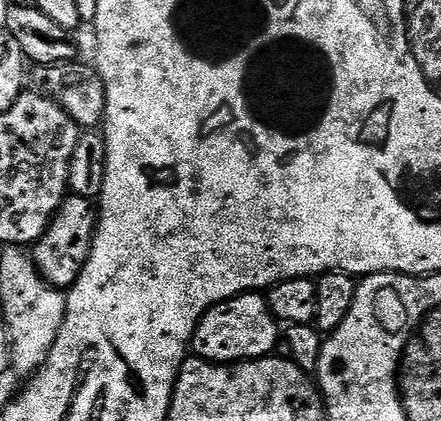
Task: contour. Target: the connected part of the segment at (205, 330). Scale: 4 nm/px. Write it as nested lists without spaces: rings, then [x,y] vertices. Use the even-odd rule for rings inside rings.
[[[245,292],[242,296],[236,296],[230,300],[224,300],[222,304],[216,304],[205,313],[205,317],[195,330],[191,348],[200,359],[215,364],[235,364],[242,360],[259,360],[262,356],[270,355],[276,349],[278,339],[279,321],[273,315],[273,311],[269,309],[268,299],[257,292]]]

